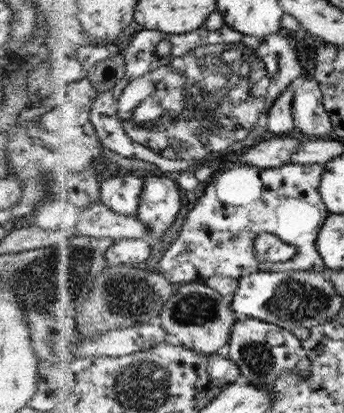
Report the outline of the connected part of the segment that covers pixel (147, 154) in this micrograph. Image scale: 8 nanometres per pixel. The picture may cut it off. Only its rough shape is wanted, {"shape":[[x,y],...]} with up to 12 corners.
{"shape":[[144,28],[92,100],[161,174],[269,137],[292,36]]}

